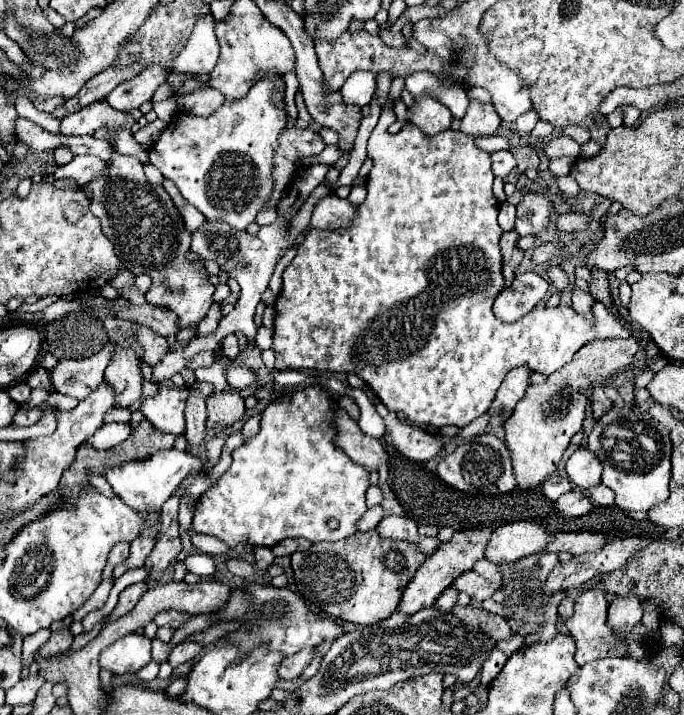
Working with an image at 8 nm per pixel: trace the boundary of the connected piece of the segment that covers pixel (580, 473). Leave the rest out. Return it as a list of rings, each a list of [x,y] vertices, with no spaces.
[[[578,446],[576,452],[566,462],[566,474],[568,478],[582,490],[588,490],[600,482],[602,476],[602,462],[598,456],[588,450],[586,446]]]

